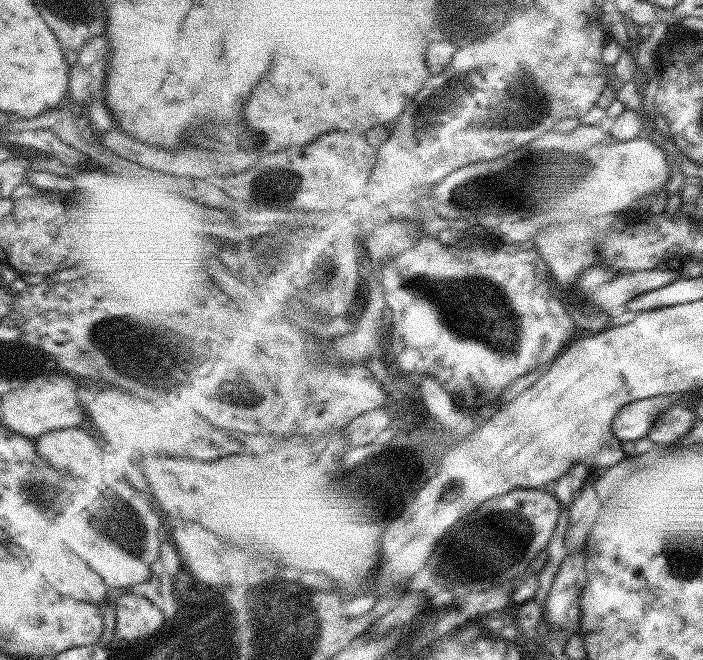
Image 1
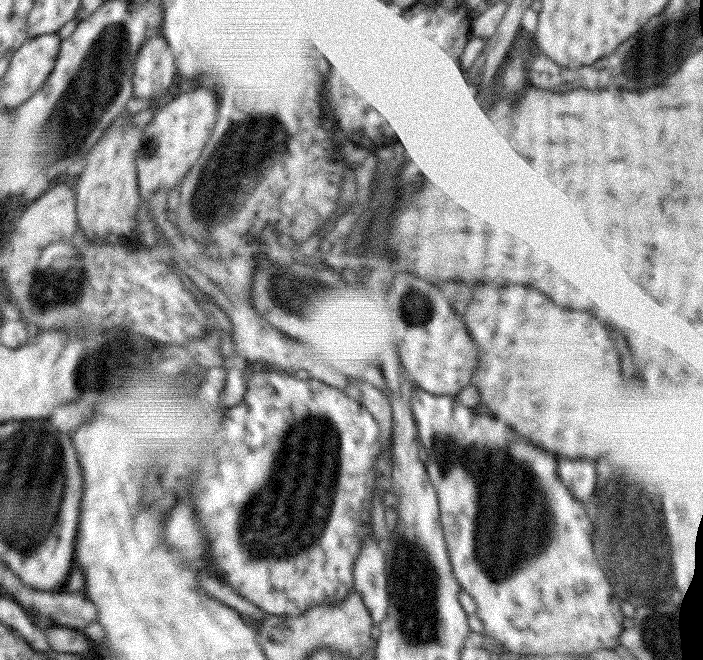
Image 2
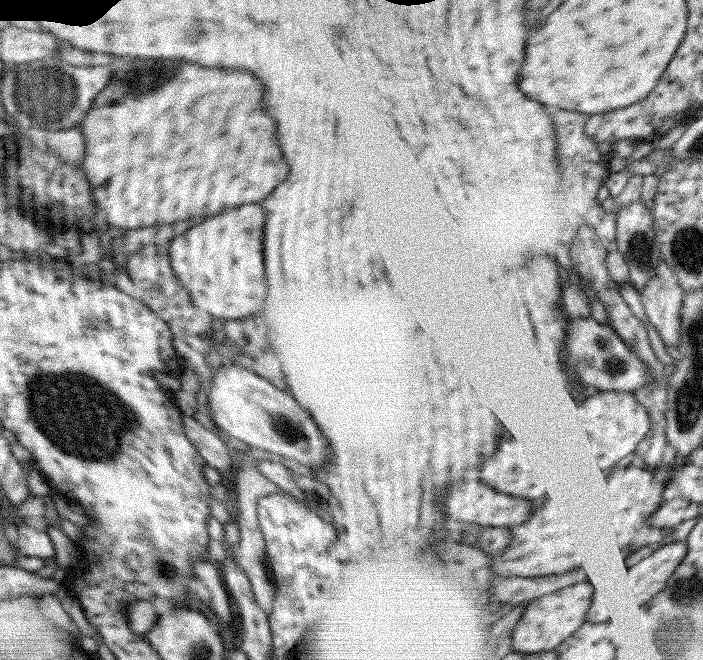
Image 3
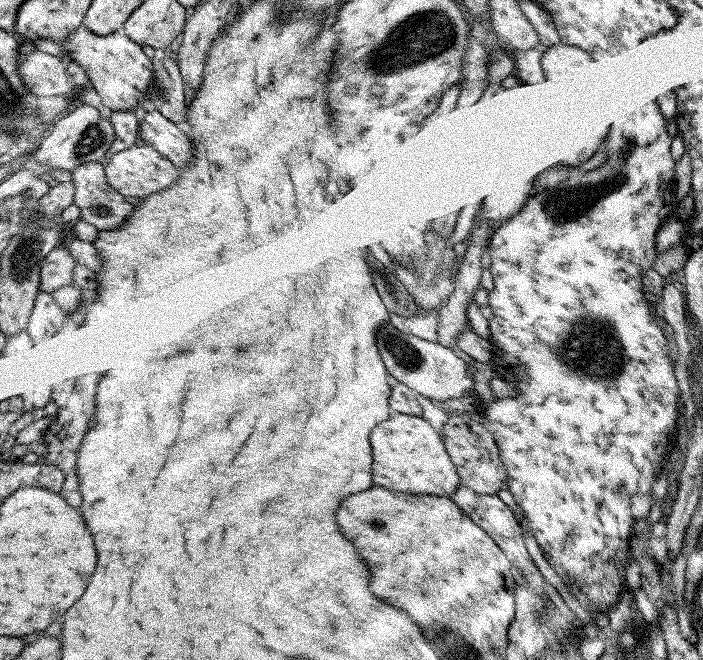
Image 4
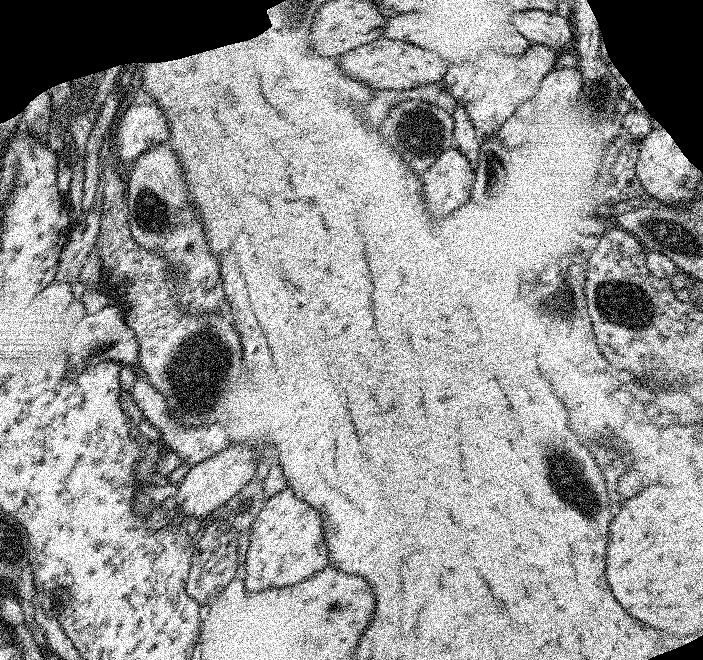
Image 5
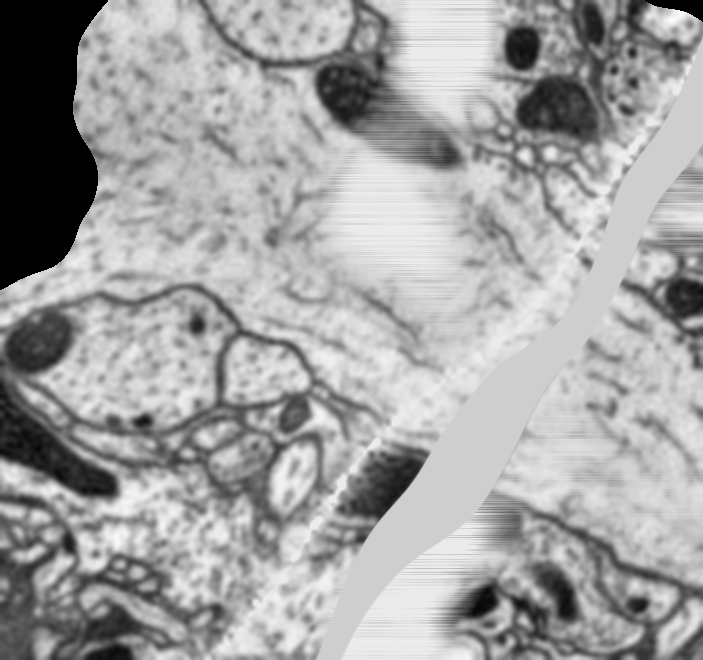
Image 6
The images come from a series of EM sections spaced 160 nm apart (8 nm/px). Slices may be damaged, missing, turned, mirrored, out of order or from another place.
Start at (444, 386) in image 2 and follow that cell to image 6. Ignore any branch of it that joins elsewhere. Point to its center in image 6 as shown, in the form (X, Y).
(256, 374)

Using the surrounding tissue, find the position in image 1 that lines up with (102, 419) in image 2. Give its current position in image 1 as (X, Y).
(433, 497)

